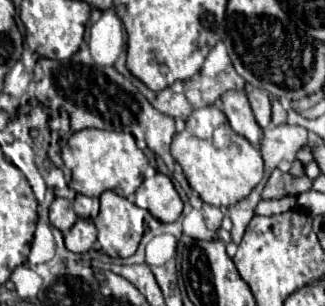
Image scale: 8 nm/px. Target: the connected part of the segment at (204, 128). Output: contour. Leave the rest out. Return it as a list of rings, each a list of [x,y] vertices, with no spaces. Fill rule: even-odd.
[[[216,106],[198,108],[188,116],[186,128],[174,136],[172,156],[182,166],[192,190],[196,190],[206,204],[218,208],[228,208],[244,200],[264,174],[260,152],[246,142],[246,138],[234,134],[224,112]]]

